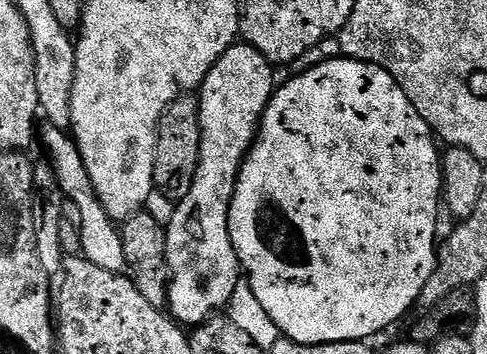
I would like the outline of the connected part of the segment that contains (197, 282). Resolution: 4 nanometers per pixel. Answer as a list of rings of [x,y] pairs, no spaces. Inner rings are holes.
[[[235,42],[212,66],[200,89],[200,162],[196,166],[196,178],[192,190],[174,205],[170,224],[166,225],[166,257],[170,267],[170,302],[168,312],[179,325],[197,326],[221,313],[230,303],[240,279],[238,255],[232,246],[228,230],[228,210],[242,161],[258,135],[258,125],[276,91],[274,84],[275,65],[260,54],[252,45]]]

